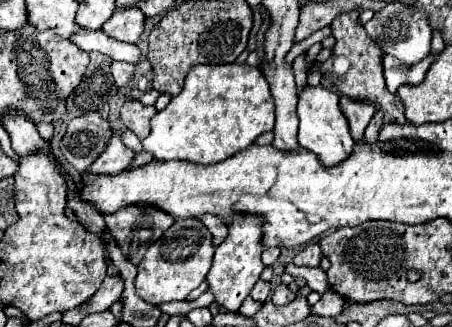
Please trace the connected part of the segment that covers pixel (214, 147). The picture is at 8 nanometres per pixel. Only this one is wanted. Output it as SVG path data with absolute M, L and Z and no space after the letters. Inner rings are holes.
M248 64L196 66L188 72L184 88L152 118L152 132L142 140L156 160L186 160L216 164L248 148L260 134L274 128L274 100L260 68Z

